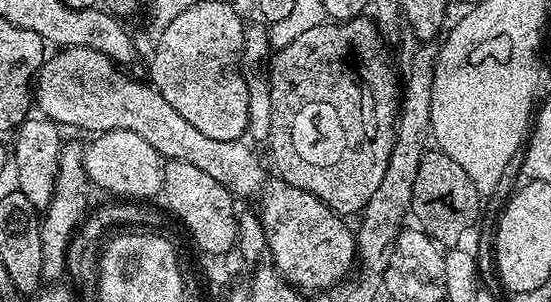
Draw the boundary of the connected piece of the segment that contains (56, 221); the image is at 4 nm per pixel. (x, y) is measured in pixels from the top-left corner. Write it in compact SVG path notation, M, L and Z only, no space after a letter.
M63 145L62 155L58 161L58 179L54 185L54 195L40 218L42 227L40 250L44 260L42 280L46 284L58 284L63 281L66 274L66 253L70 238L76 232L76 228L81 224L83 218L86 217L88 207L91 205L90 190L92 191L92 186L87 179L86 169L82 163L82 151L81 145Z

